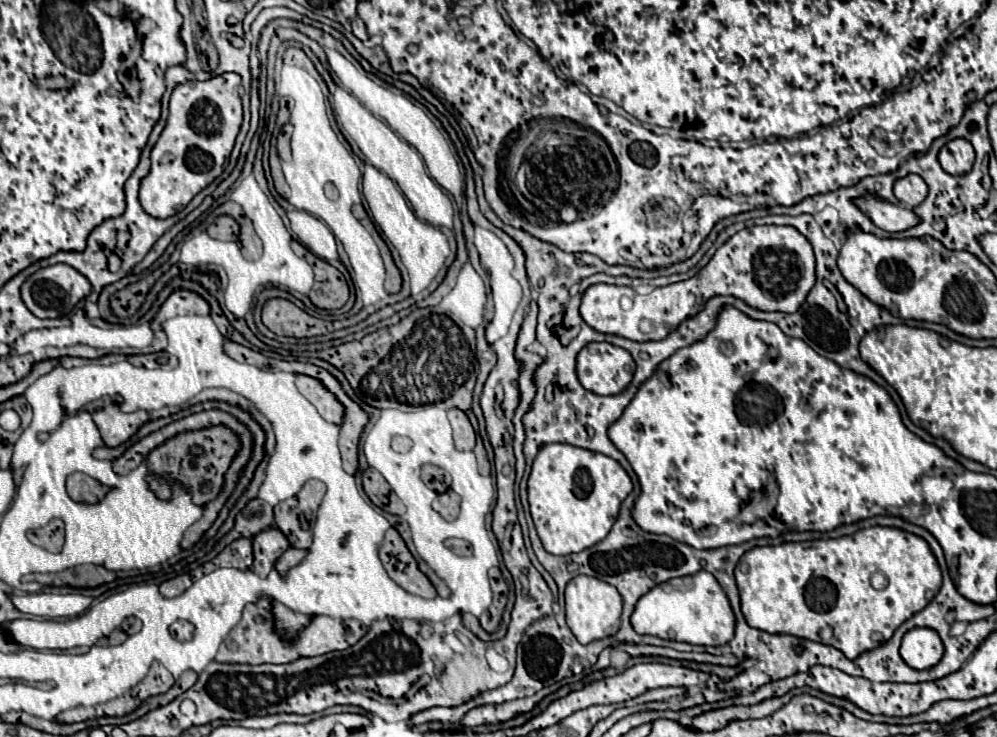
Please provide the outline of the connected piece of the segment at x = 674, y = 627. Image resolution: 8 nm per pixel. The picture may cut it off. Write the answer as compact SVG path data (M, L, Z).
M709 571L675 577L649 589L635 603L631 625L641 635L657 635L661 639L685 641L693 645L725 645L735 633L735 617L729 599Z

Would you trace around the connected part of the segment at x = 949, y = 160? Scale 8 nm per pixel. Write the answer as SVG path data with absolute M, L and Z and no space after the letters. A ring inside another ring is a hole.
M953 139L939 151L941 167L951 175L963 175L973 167L975 151L967 139Z

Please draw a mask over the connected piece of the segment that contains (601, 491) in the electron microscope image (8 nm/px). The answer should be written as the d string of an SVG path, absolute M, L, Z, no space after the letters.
M567 443L541 445L527 481L529 509L545 551L553 555L579 553L603 541L617 519L621 501L633 485L625 469L611 457Z

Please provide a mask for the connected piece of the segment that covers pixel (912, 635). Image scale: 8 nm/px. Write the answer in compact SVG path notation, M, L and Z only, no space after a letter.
M915 627L905 633L901 641L901 657L913 669L929 669L943 657L943 643L937 631L929 627Z

